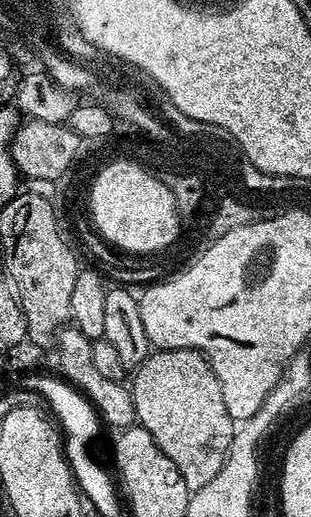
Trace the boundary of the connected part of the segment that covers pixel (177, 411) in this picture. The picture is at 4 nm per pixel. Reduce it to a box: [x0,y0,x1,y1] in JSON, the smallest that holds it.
[132,348,235,493]

